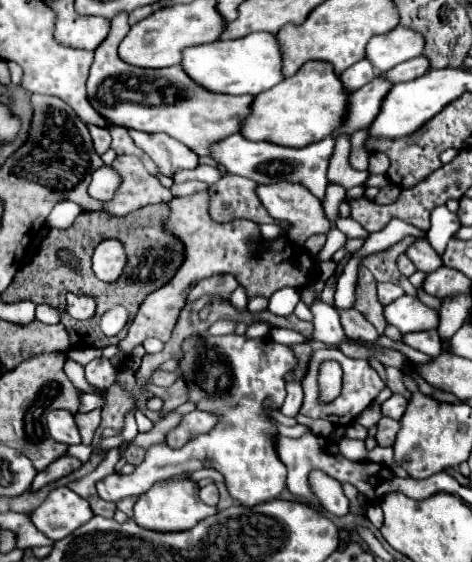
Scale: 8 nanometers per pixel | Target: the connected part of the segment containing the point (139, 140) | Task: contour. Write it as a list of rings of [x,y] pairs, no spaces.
[[[128,129],[132,141],[150,155],[150,159],[158,165],[158,169],[168,175],[174,177],[176,171],[182,169],[194,169],[198,165],[198,155],[190,149],[186,149],[186,145],[182,145],[180,141],[174,141],[172,137],[168,137],[166,133],[142,133],[142,131],[134,131]]]

